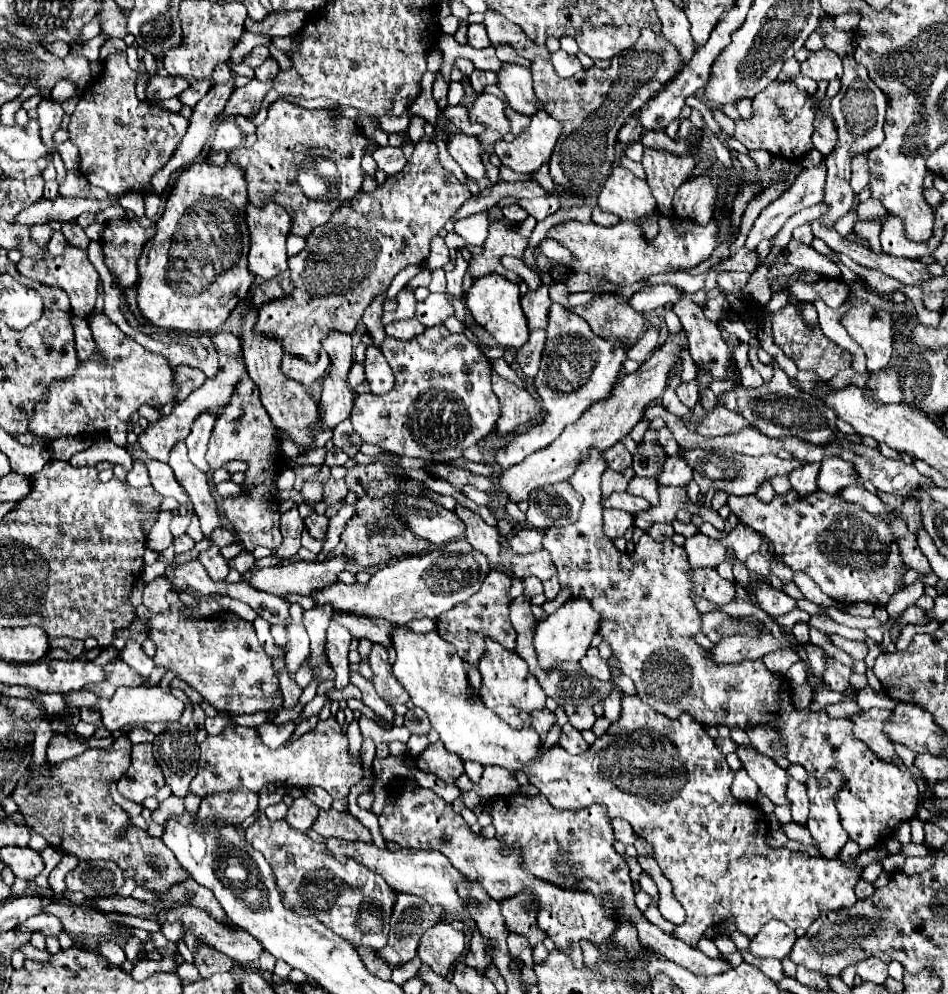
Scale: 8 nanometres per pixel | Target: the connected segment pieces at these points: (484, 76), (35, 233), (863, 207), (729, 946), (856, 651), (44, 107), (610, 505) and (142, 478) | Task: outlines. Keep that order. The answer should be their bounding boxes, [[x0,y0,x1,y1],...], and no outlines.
[[469,69,497,95],[31,224,52,246],[855,197,887,222],[715,935,737,955],[827,635,867,661],[37,99,63,157],[601,491,649,513],[127,461,151,487]]

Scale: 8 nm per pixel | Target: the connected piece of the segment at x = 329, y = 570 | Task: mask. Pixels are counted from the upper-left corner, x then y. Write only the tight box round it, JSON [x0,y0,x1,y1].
[249,557,347,595]

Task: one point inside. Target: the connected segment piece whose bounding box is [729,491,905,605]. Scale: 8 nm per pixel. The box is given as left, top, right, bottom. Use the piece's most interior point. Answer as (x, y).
(851, 555)

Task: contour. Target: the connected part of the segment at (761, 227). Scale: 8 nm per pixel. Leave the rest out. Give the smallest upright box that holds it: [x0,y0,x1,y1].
[745,165,827,251]

